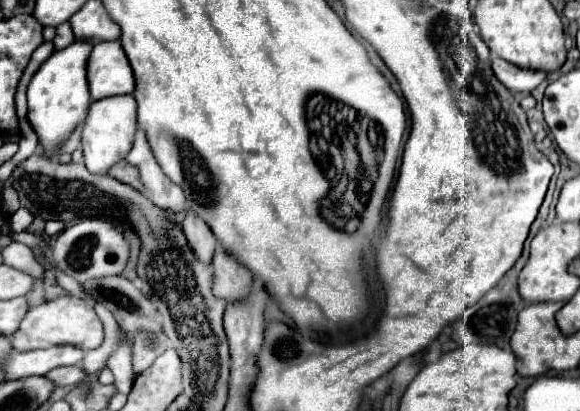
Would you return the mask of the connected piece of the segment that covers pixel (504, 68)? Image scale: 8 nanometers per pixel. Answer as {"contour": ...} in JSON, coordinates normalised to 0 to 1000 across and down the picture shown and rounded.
{"contour":[[[848,129],[848,163],[852,178],[859,182],[859,192],[883,221],[921,221],[938,192],[941,192],[941,173],[917,173],[917,168],[900,168],[890,163],[883,153],[872,153],[869,144],[859,144],[859,134]]]}

